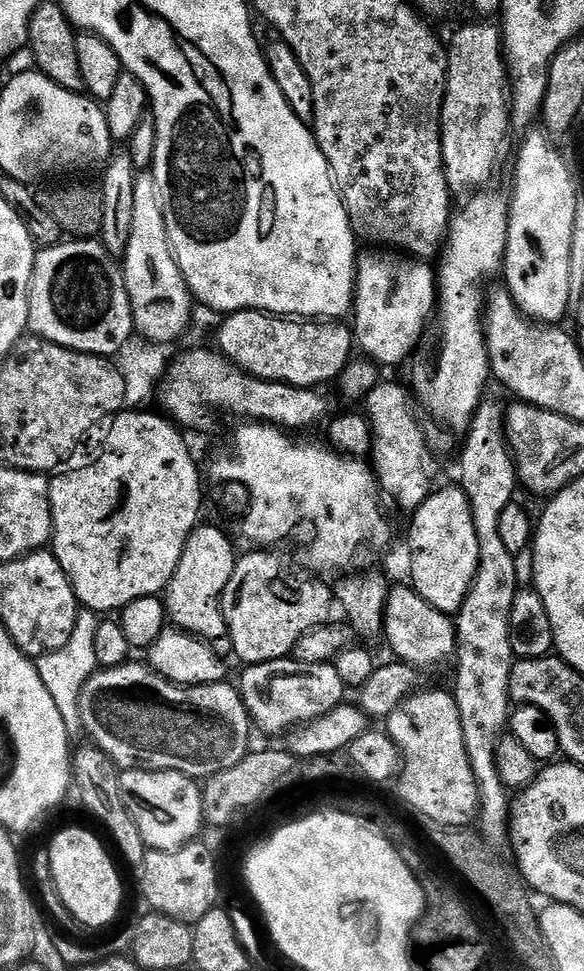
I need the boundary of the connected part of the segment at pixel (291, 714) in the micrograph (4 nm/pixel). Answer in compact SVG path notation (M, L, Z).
M267 664L248 666L244 671L243 695L251 715L251 723L260 727L268 736L276 736L287 728L299 729L316 719L318 714L329 711L328 688L320 676L272 676Z

